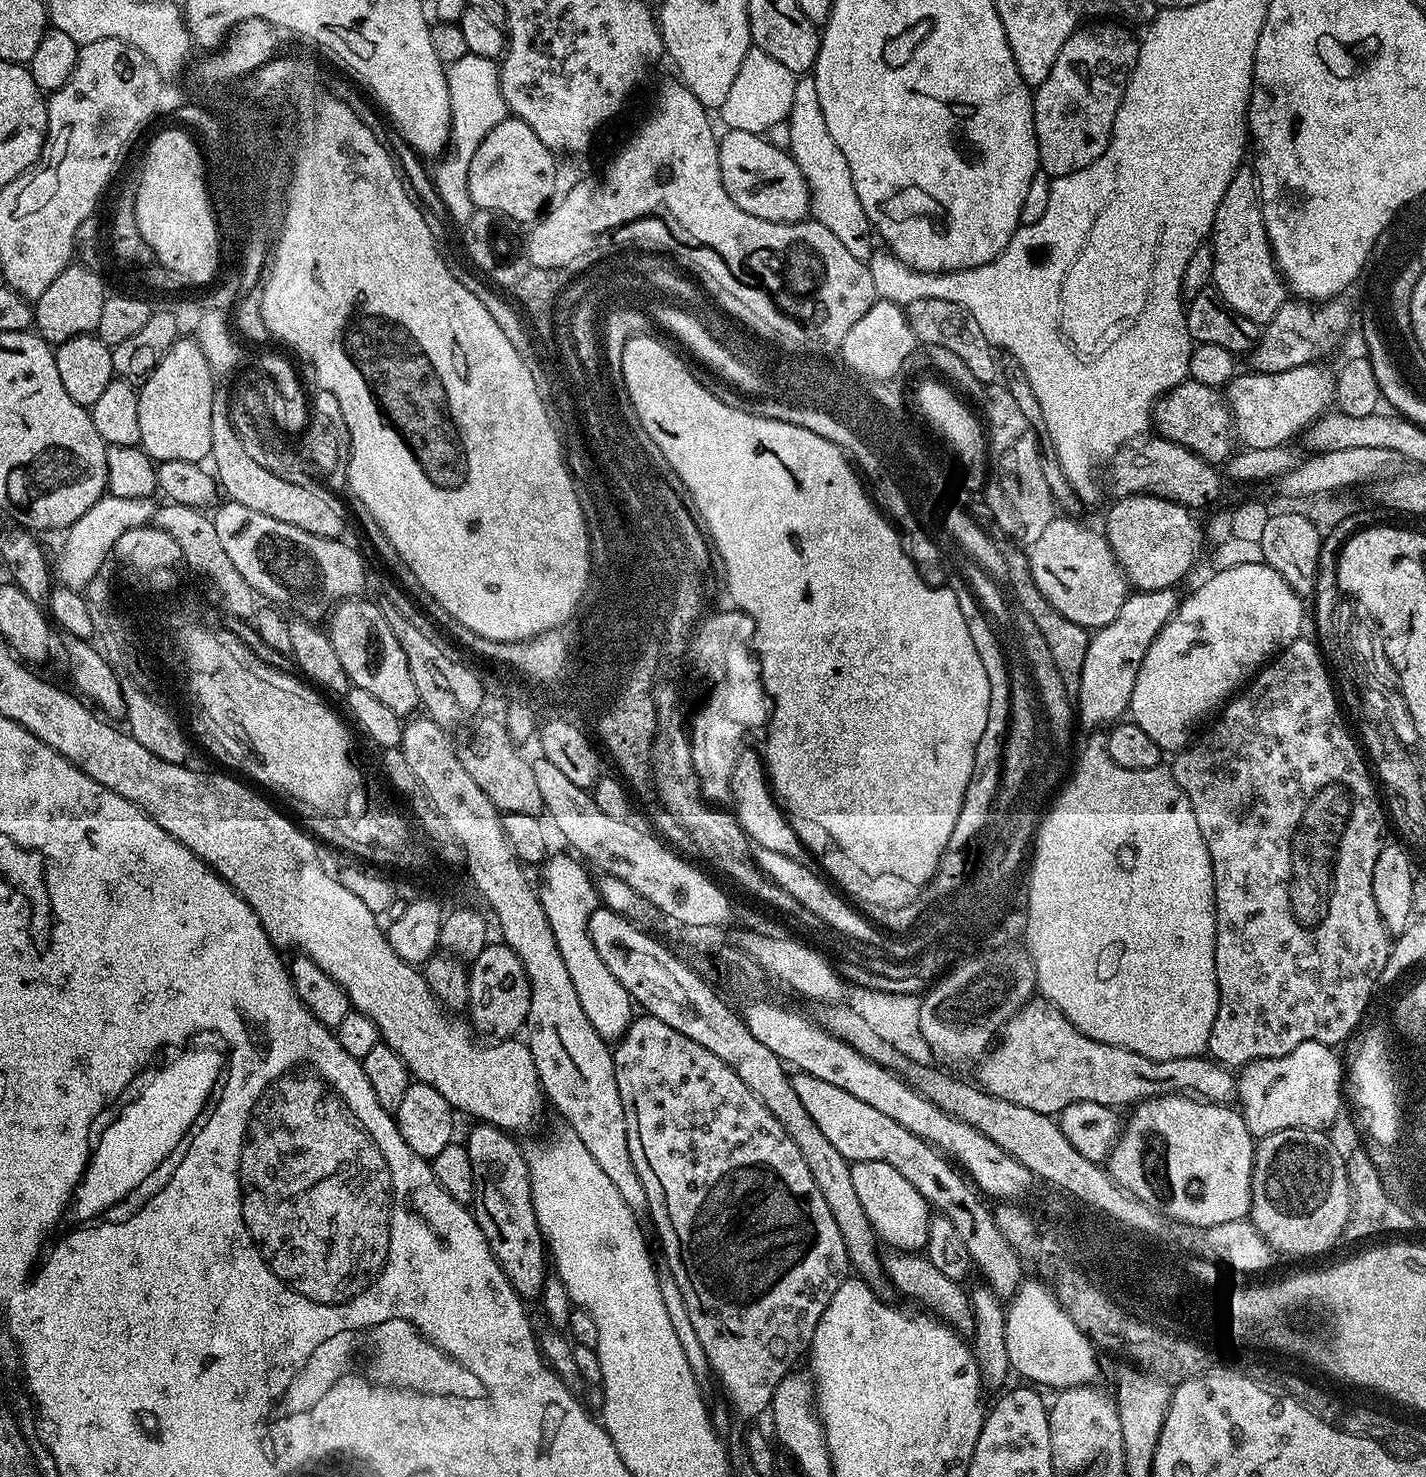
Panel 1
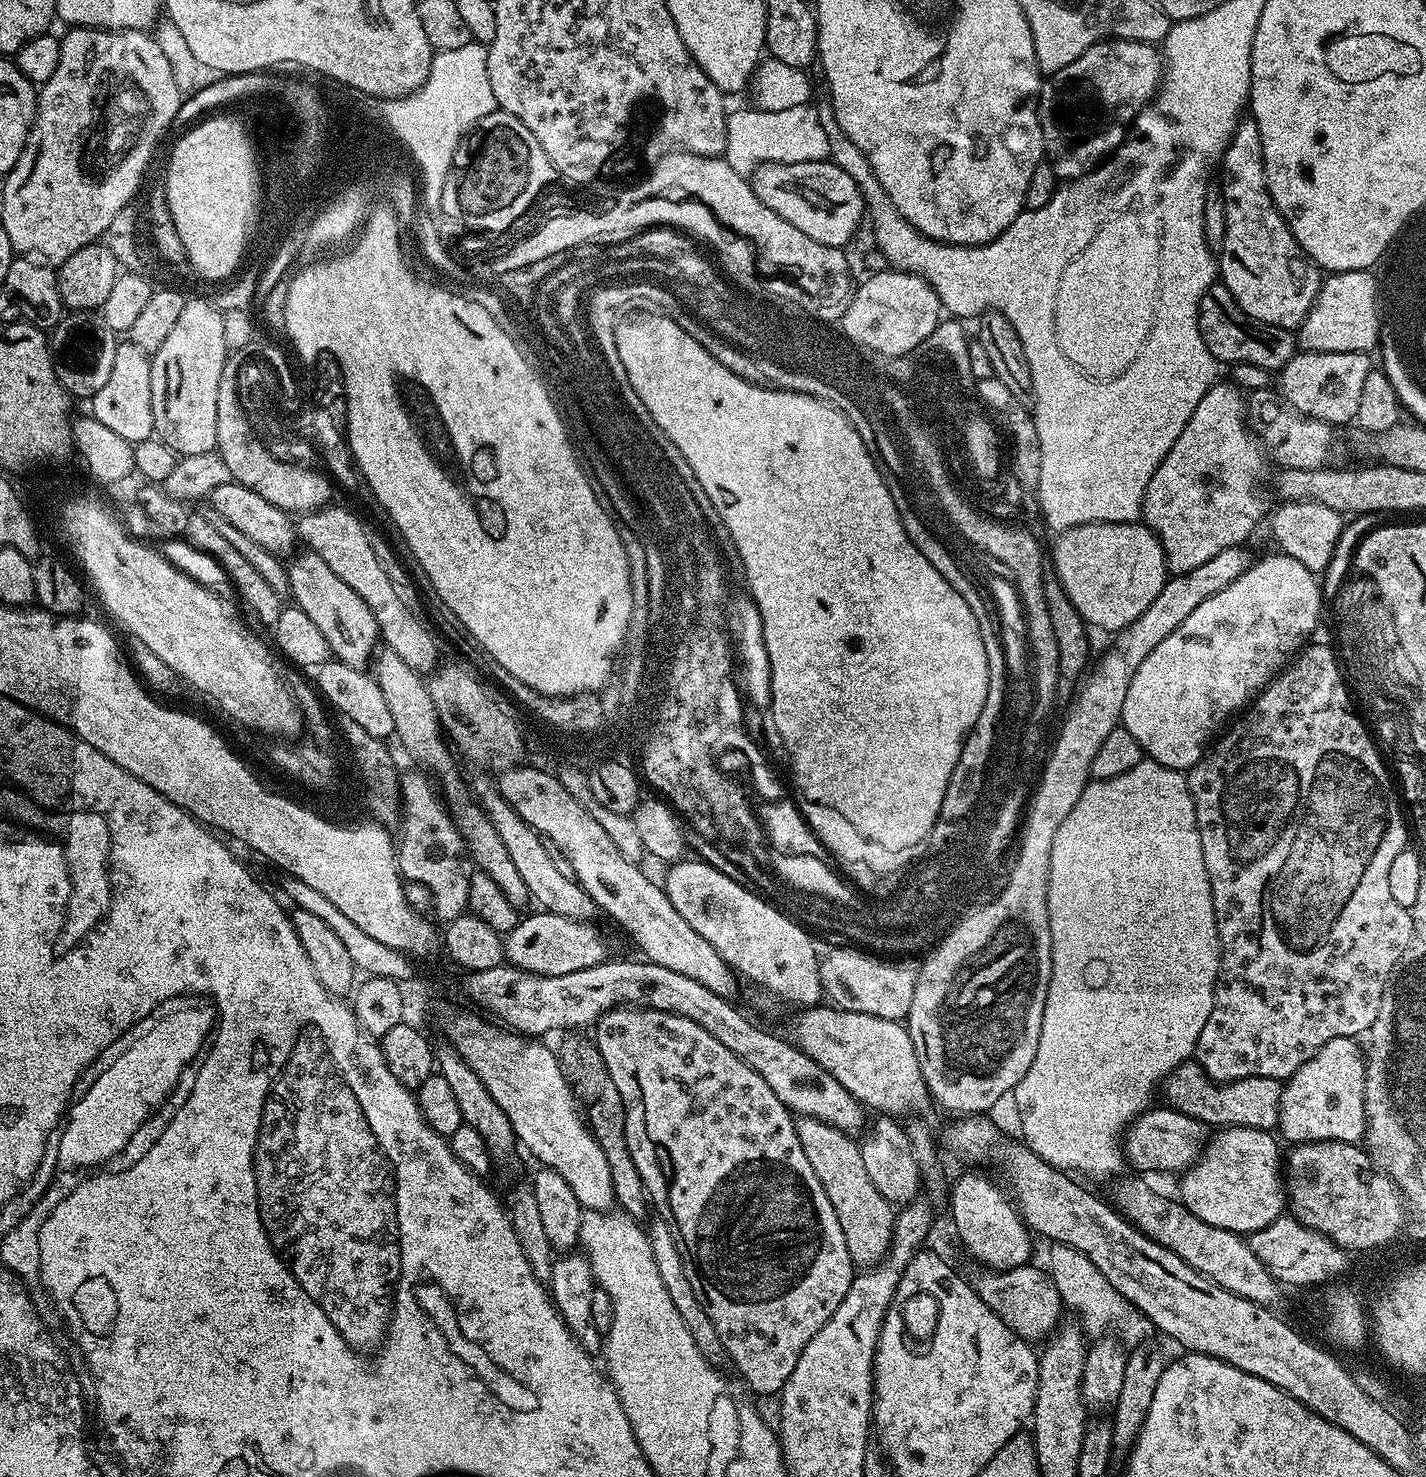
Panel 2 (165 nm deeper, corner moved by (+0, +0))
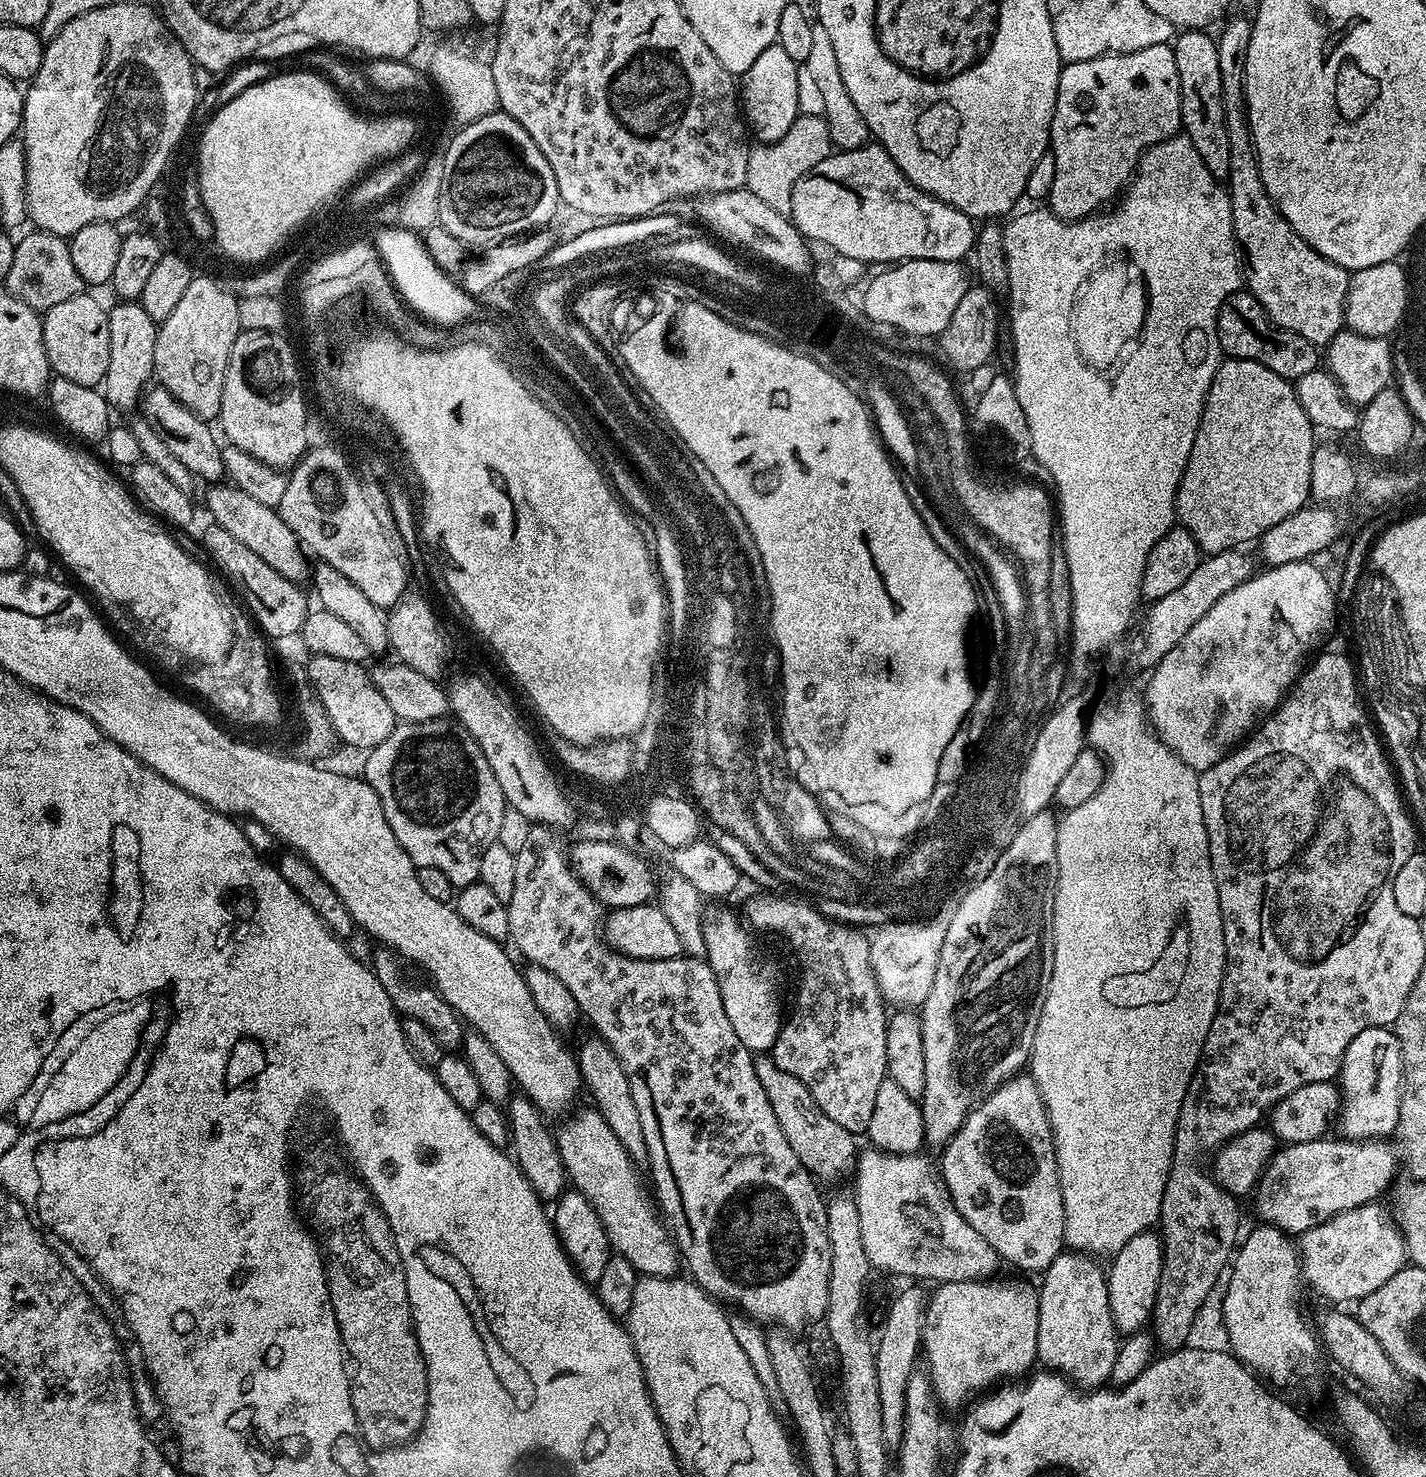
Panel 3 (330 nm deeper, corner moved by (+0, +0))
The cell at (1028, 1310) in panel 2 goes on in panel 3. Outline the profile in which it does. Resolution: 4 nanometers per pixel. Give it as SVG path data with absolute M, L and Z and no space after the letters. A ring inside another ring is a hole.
M865 1147L856 1157L854 1195L858 1206L858 1226L862 1228L862 1246L866 1248L866 1258L873 1269L881 1268L892 1276L913 1276L913 1281L936 1280L937 1285L967 1280L987 1280L995 1277L996 1267L1002 1261L994 1246L974 1230L958 1214L948 1193L948 1187L924 1154L901 1154L882 1152L879 1148Z

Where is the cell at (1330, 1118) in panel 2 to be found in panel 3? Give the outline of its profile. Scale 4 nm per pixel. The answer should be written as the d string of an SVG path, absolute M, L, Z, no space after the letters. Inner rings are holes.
M1391 1027L1362 1030L1346 1046L1338 1077L1340 1108L1339 1135L1345 1140L1378 1140L1393 1135L1400 1117L1400 1099L1404 1089L1404 1067L1400 1043Z

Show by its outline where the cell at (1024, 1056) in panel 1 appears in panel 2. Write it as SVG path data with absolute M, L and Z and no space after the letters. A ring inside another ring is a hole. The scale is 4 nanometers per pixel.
M1184 1061L1164 1081L1165 1103L1210 1128L1252 1128L1271 1131L1279 1125L1283 1083L1272 1078L1244 1078L1217 1082L1209 1079L1196 1061Z

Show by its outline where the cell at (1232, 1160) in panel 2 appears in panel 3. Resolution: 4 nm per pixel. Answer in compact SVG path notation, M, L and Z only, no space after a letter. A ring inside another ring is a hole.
M1321 1138L1314 1141L1298 1142L1297 1144L1284 1144L1272 1156L1272 1160L1264 1167L1264 1172L1260 1175L1260 1182L1254 1189L1254 1197L1256 1196L1256 1212L1261 1216L1265 1225L1280 1228L1283 1232L1289 1234L1299 1234L1310 1230L1314 1226L1318 1226L1322 1222L1326 1222L1331 1216L1336 1216L1340 1212L1349 1212L1363 1204L1371 1204L1381 1199L1380 1195L1387 1193L1393 1187L1396 1176L1396 1160L1398 1164L1398 1152L1395 1147L1388 1145L1387 1139L1378 1140L1345 1140L1343 1138L1335 1138L1336 1140L1328 1140L1329 1138Z

